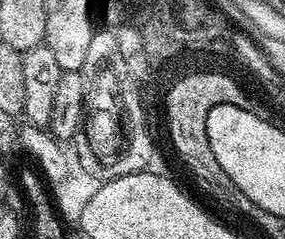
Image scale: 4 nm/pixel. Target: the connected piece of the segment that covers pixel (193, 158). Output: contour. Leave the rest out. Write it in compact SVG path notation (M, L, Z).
M203 70L197 74L183 75L181 82L170 90L169 100L165 104L167 136L172 148L178 153L177 164L183 170L190 170L201 184L213 170L213 162L217 162L208 136L208 116L213 107L219 106L215 98L211 100L211 86L207 82L210 74L210 71Z

